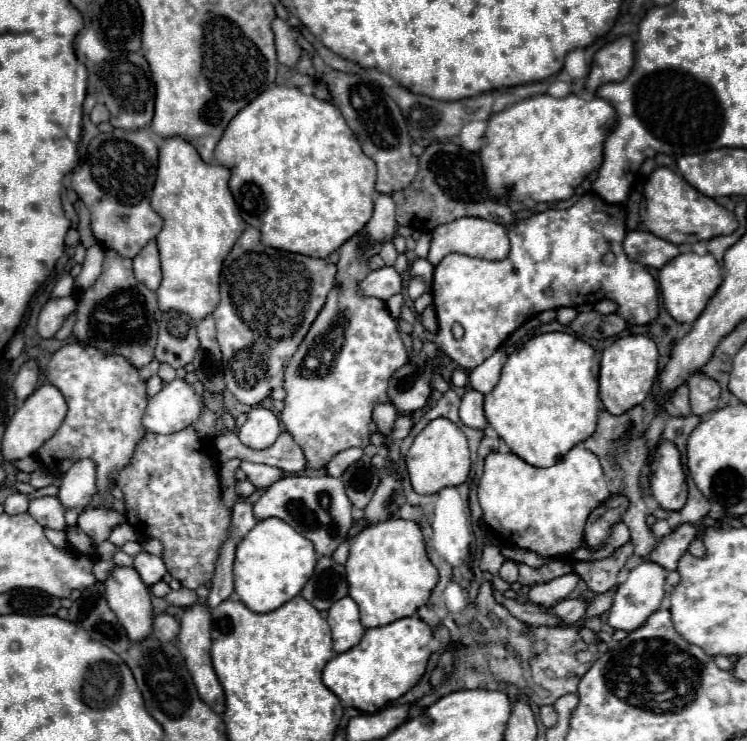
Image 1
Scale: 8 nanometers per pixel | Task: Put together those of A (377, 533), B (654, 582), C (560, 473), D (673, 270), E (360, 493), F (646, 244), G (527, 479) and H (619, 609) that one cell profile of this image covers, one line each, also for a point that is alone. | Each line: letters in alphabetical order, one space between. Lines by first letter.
A
B H
C G
D
E
F

